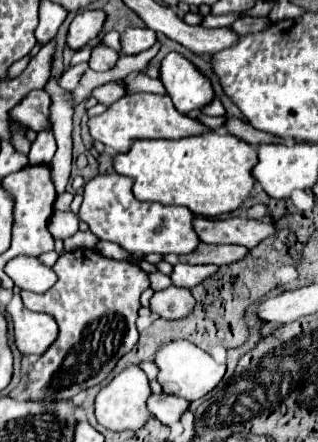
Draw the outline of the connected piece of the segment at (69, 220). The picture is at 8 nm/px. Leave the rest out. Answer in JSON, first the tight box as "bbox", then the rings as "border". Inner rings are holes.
{"bbox":[49,211,79,239],"border":[[[55,211],[49,219],[49,231],[55,239],[69,239],[73,237],[77,231],[79,231],[79,217],[73,215],[71,211],[69,213],[63,213],[63,211]]]}

